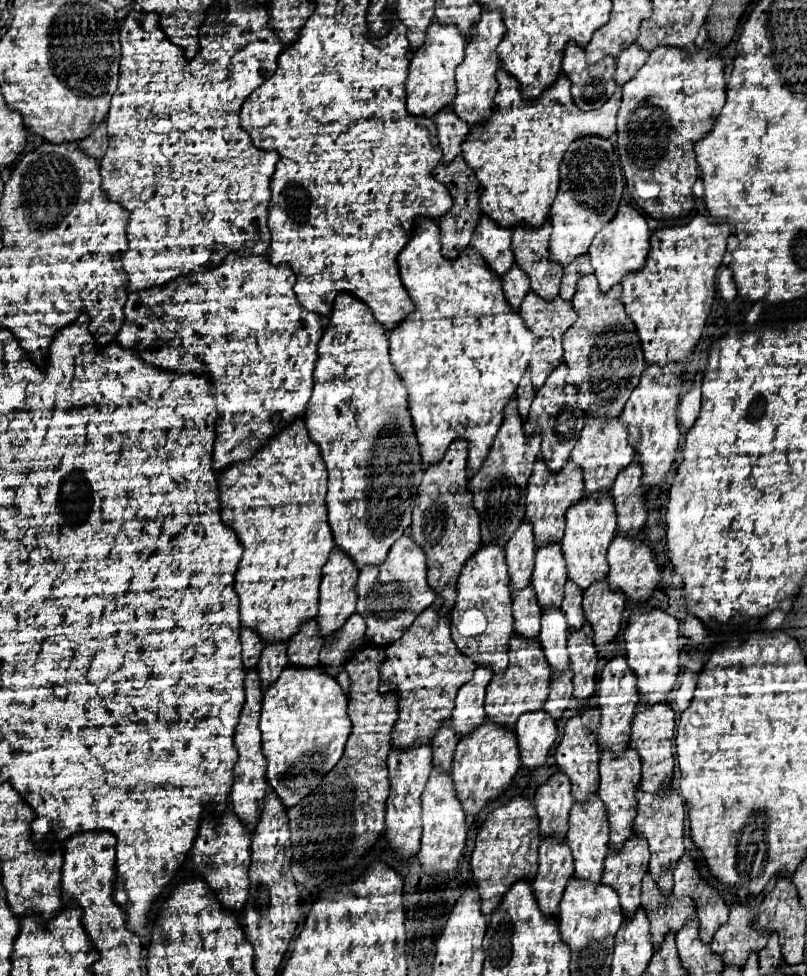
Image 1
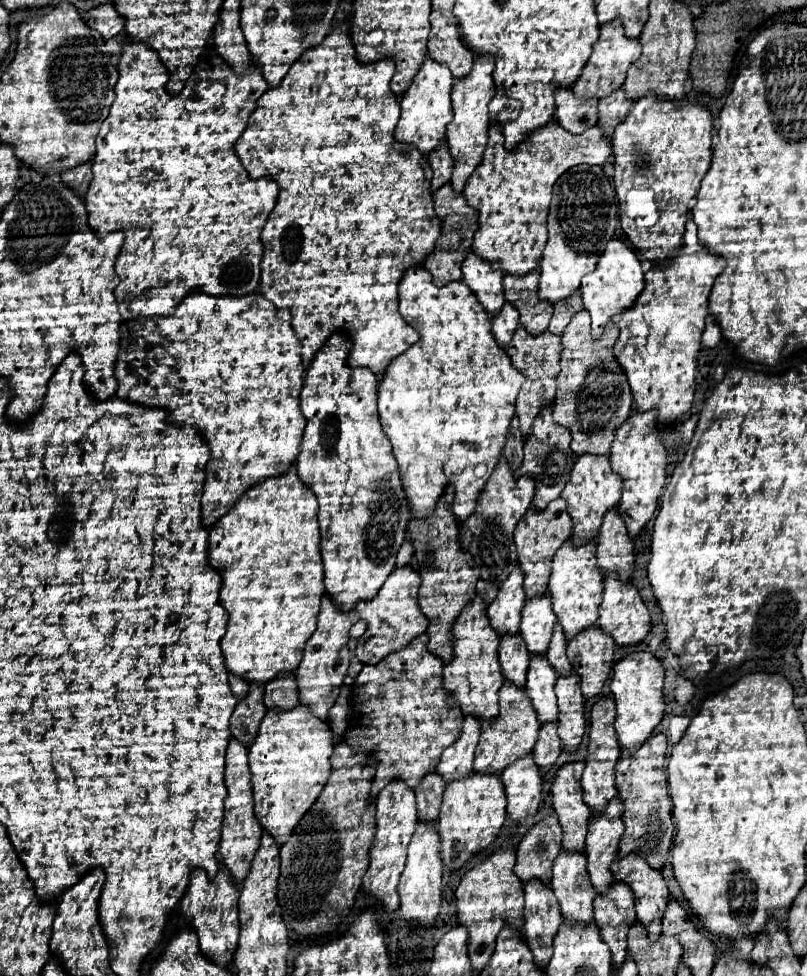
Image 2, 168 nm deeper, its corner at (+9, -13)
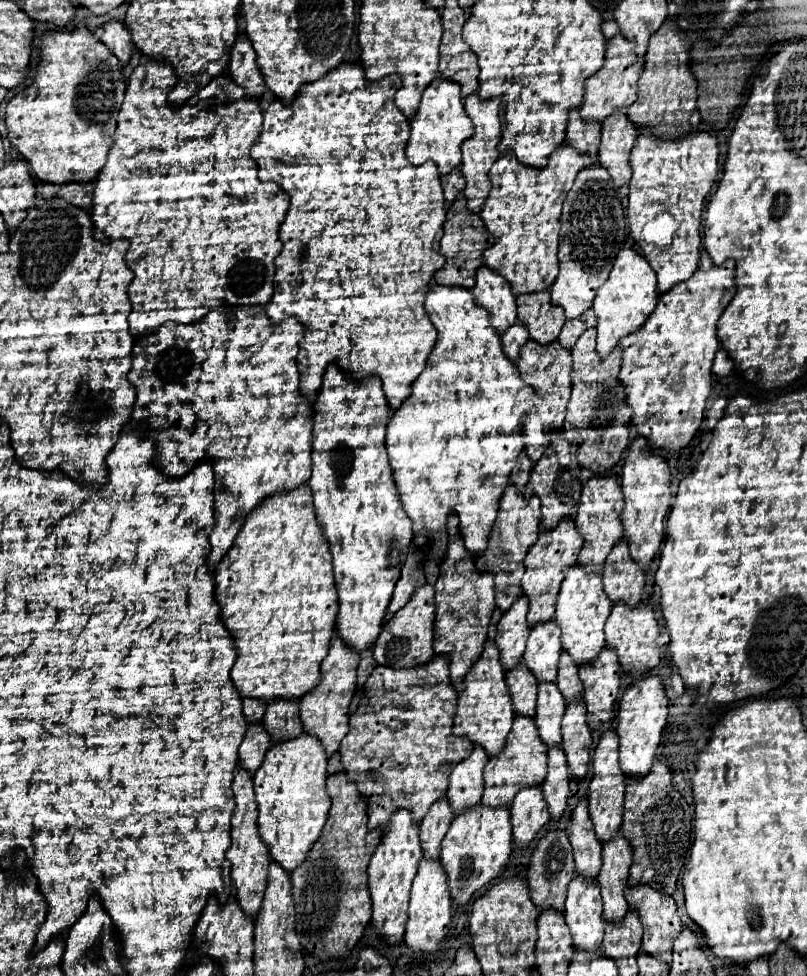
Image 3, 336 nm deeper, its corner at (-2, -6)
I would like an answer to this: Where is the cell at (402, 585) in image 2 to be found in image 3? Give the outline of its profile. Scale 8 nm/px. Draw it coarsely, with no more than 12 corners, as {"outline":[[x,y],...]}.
{"outline":[[422,584],[382,628],[374,660],[394,668],[434,654],[434,586]]}

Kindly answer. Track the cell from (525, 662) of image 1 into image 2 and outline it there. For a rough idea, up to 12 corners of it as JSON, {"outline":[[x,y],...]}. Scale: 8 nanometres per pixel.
{"outline":[[525,689],[499,691],[499,715],[481,723],[475,773],[501,775],[533,753],[537,715]]}

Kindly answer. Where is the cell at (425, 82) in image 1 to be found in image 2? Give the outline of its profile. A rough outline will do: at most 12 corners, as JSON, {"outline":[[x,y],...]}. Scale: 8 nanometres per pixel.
{"outline":[[427,59],[393,137],[429,155],[453,119],[453,75]]}

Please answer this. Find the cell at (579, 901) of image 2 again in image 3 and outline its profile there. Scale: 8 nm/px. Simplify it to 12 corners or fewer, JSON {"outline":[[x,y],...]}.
{"outline":[[598,880],[568,884],[564,916],[576,948],[600,950]]}

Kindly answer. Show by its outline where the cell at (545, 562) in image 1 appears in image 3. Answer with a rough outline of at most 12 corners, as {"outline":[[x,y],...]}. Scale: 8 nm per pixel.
{"outline":[[532,626],[524,662],[536,680],[556,680],[560,628]]}

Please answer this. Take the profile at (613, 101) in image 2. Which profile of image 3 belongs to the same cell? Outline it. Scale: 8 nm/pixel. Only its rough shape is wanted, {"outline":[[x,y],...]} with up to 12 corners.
{"outline":[[624,110],[602,124],[600,166],[616,188],[632,176],[628,154],[638,128]]}

